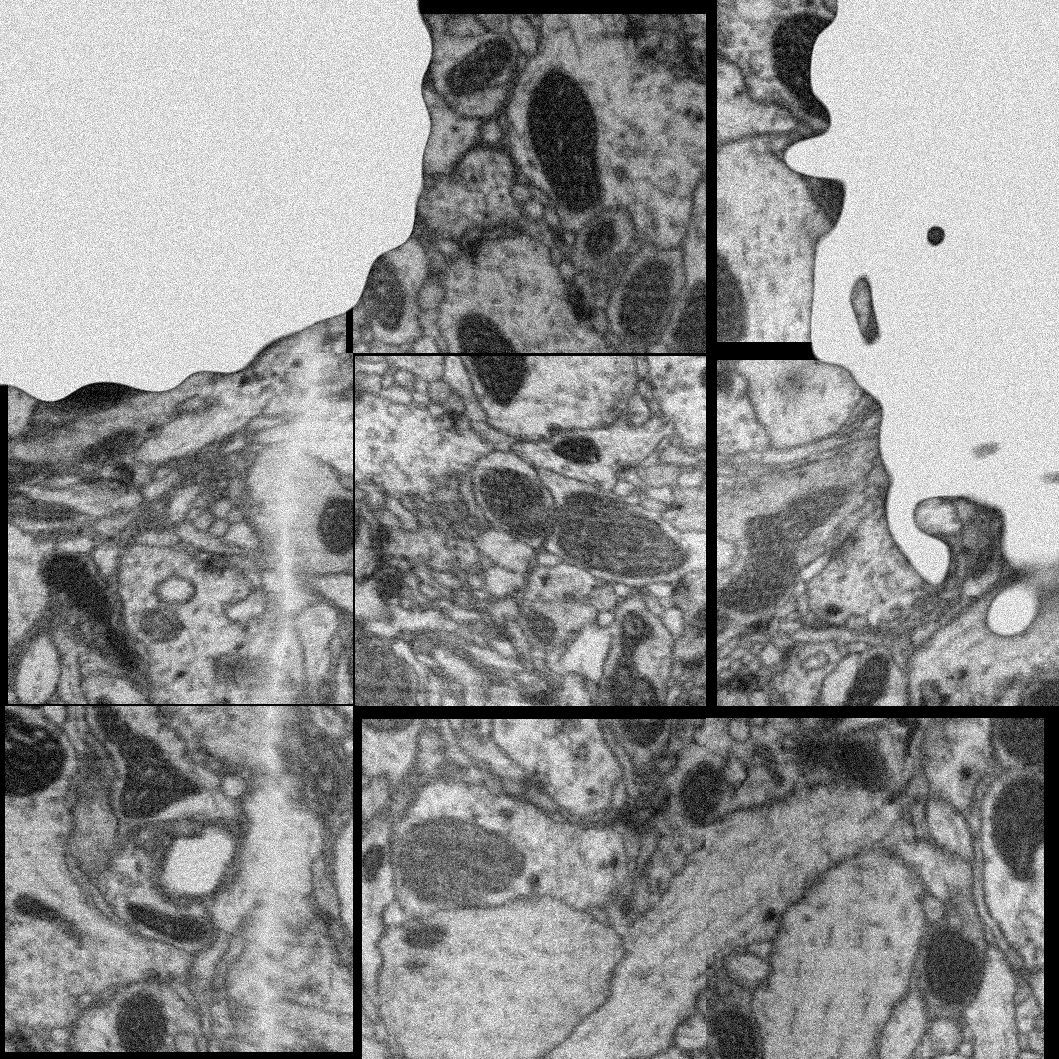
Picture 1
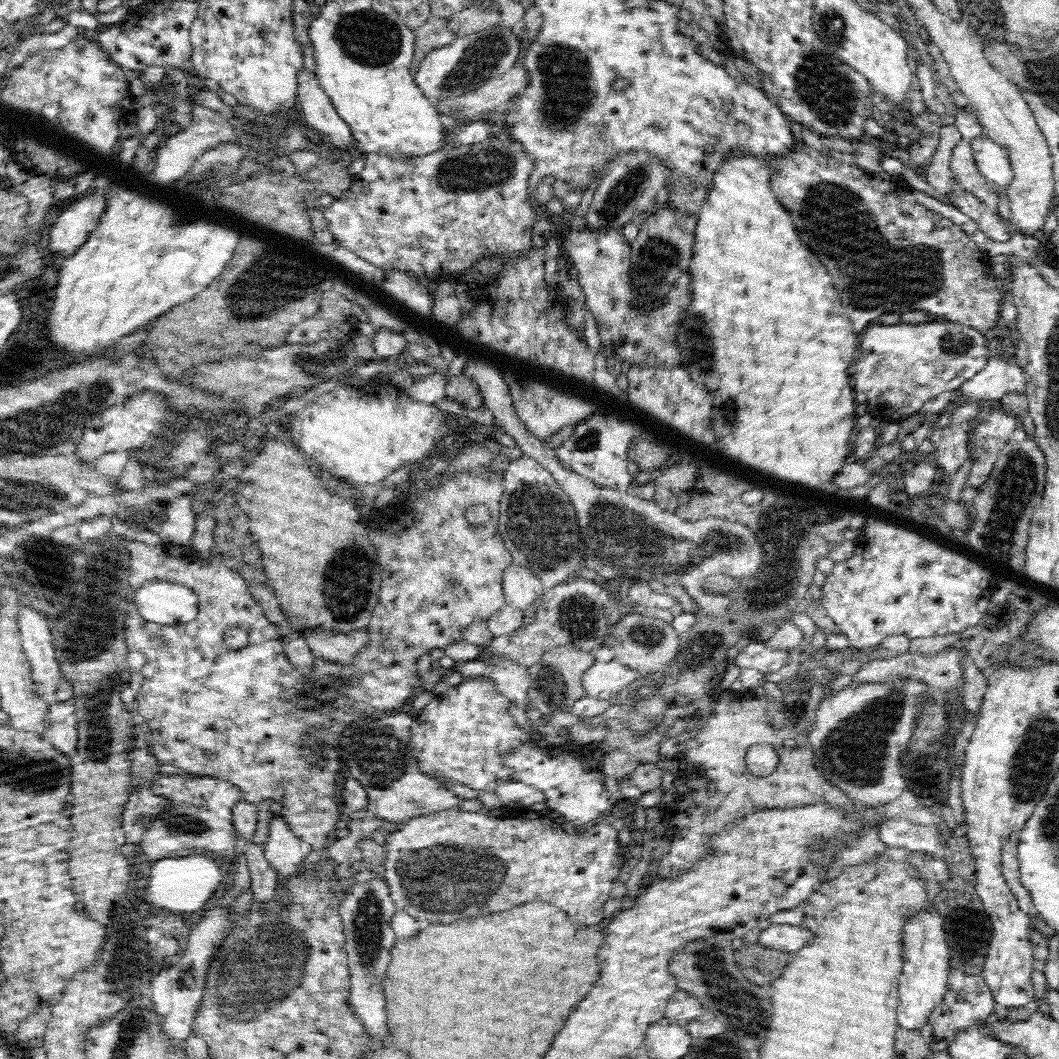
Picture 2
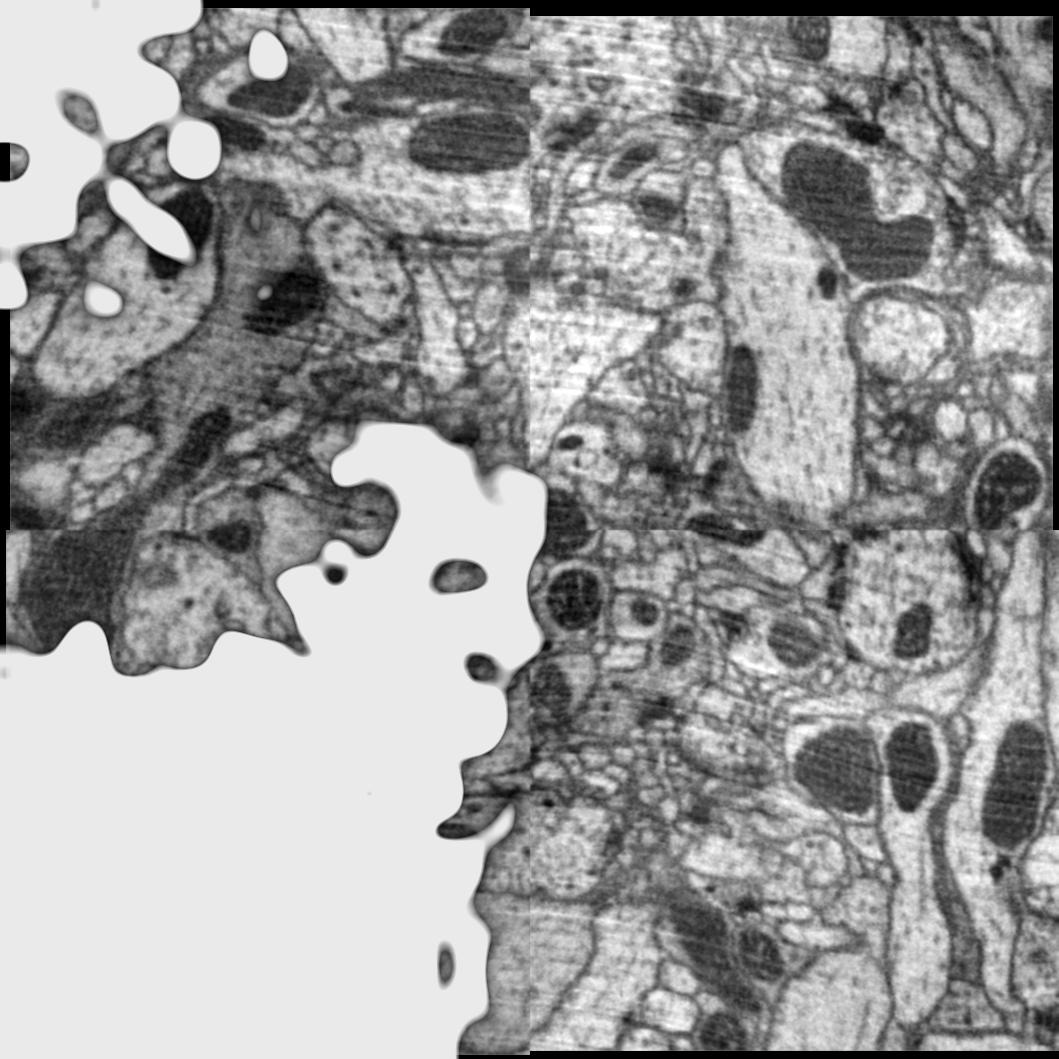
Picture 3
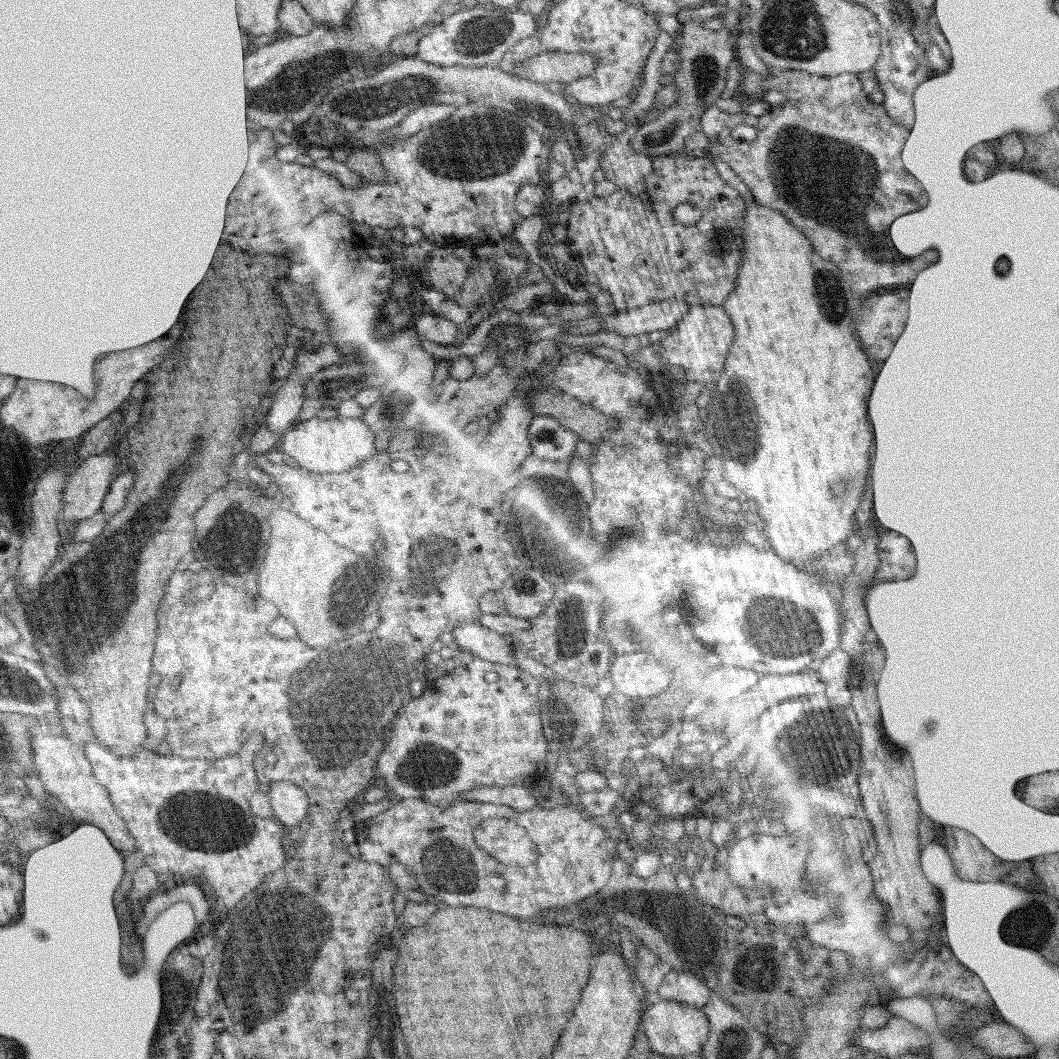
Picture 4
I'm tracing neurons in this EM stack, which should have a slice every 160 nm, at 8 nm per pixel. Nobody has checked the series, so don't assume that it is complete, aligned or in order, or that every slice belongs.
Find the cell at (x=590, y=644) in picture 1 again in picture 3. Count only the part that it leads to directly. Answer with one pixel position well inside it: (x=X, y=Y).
(x=620, y=657)

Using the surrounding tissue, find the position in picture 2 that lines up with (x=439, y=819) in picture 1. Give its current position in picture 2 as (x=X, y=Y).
(x=440, y=845)

